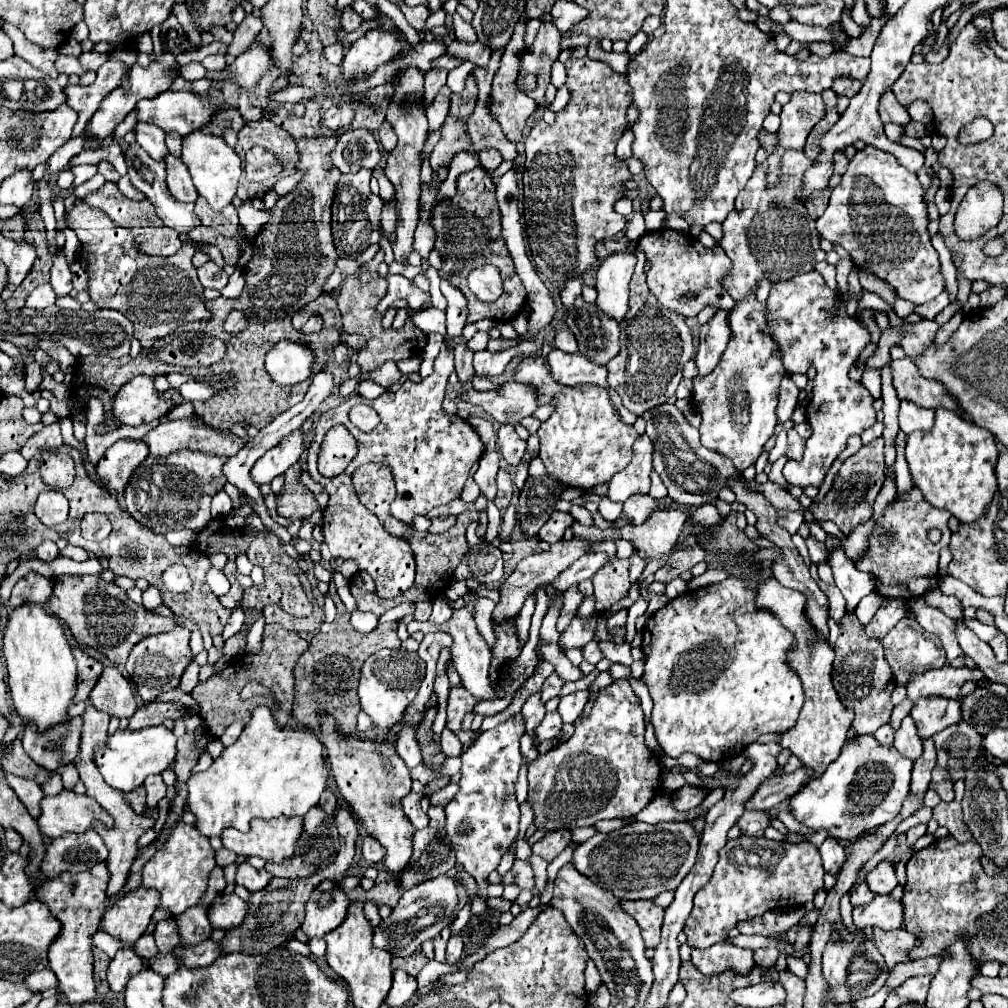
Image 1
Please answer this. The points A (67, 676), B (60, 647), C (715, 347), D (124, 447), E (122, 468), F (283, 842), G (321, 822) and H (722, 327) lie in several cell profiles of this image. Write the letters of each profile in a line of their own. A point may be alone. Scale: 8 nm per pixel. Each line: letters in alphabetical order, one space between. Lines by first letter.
A B
C H
D E
F
G

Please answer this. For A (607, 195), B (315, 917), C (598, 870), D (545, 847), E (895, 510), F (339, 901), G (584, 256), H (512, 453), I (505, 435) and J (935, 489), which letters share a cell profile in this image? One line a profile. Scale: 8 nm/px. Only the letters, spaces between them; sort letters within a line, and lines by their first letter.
A G
B F
C
D
E
H I
J

